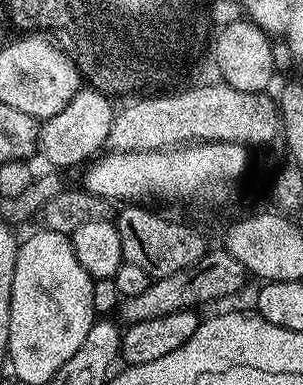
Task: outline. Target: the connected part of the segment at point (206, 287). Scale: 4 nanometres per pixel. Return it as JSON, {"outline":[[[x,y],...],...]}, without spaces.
{"outline":[[[225,250],[207,251],[198,264],[188,266],[184,270],[176,270],[176,274],[168,274],[168,278],[151,280],[148,290],[135,296],[127,296],[120,305],[120,316],[126,319],[127,325],[144,322],[148,318],[164,318],[164,314],[176,314],[201,309],[201,304],[210,304],[213,300],[226,300],[234,296],[248,281],[246,267],[232,254]]]}

